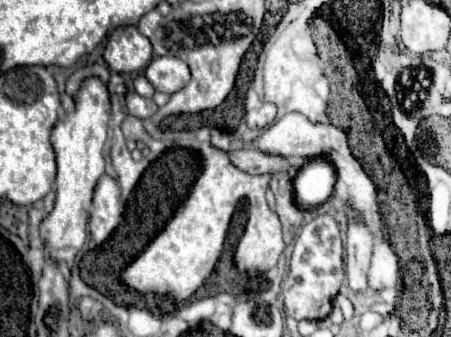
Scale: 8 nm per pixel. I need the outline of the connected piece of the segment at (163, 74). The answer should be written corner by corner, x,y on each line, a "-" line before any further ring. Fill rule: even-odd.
174,55
154,57
146,67
144,75
156,91
162,91
168,95
176,93
178,89
182,89
182,85
186,85
186,81
190,81
188,65

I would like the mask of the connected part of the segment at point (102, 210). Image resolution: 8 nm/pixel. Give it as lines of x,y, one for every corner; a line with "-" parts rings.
102,175
92,199
90,233
96,243
102,243
122,221
122,205
118,201
120,189
114,177

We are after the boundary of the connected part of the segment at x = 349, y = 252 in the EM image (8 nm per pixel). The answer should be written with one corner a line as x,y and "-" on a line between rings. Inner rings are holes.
348,211
348,241
346,241
346,275
354,293
366,289
366,273
372,257
372,233
356,221
356,213

